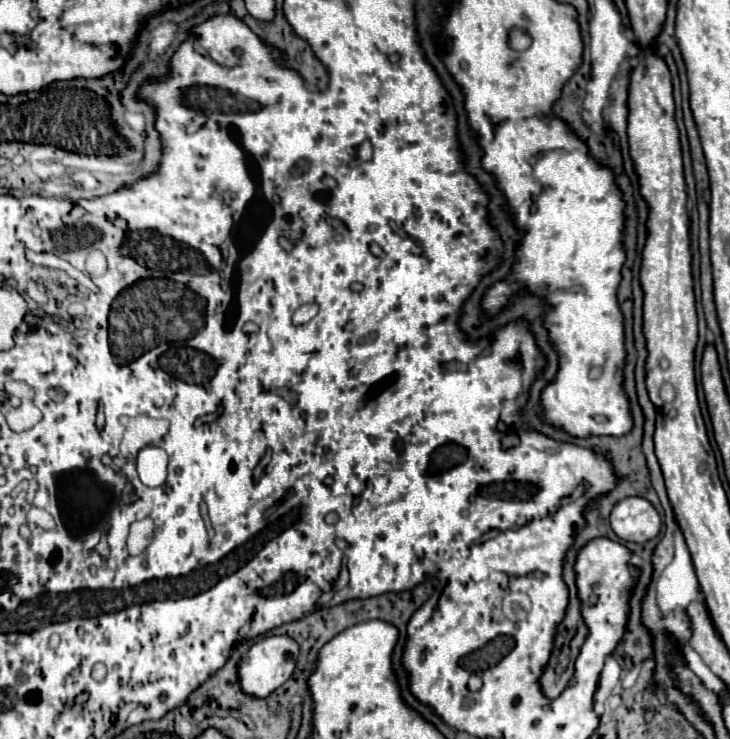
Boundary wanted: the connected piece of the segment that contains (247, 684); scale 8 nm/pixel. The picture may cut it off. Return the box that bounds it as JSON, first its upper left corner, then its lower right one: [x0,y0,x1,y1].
[240,635,298,697]

